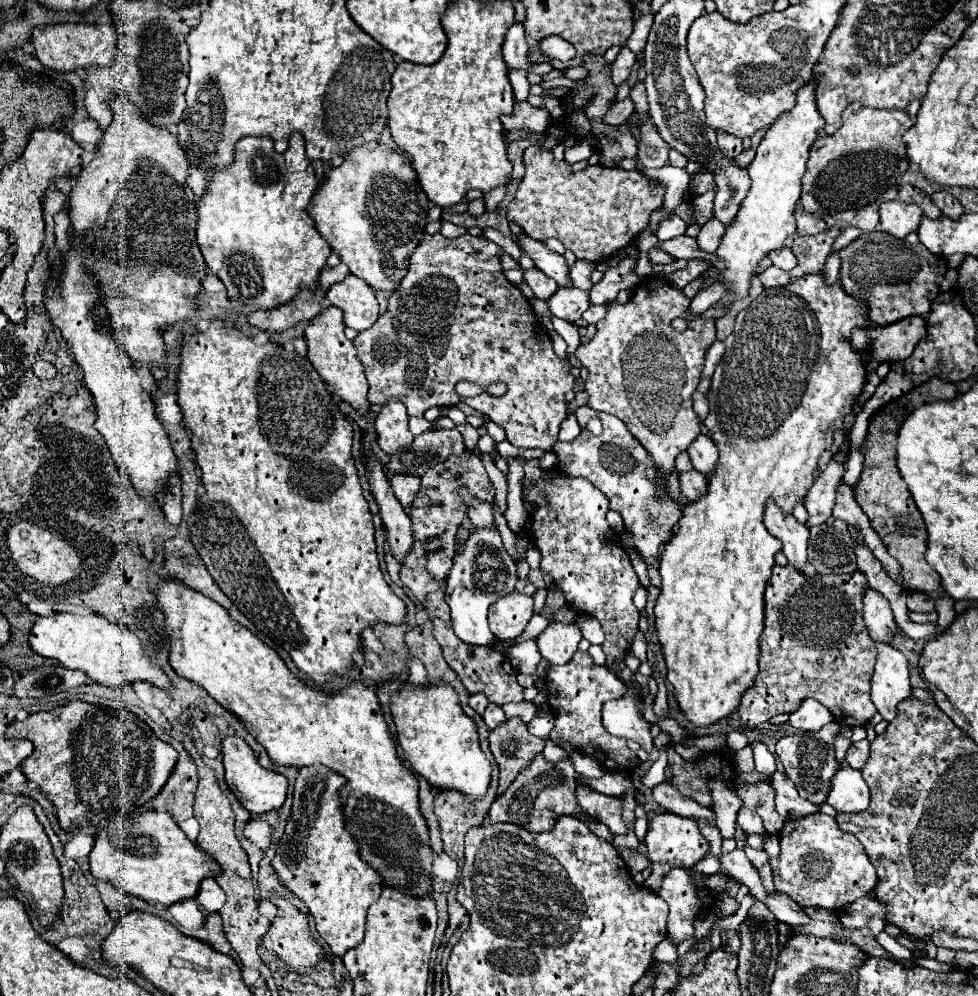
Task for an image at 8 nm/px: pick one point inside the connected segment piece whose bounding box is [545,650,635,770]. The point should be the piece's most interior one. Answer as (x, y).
(577, 690)

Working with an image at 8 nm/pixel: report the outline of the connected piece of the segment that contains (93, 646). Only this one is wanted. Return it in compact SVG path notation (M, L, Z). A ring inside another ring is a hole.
M55 614L55 616L39 616L31 636L31 648L45 656L57 660L61 666L71 670L83 670L93 682L103 686L123 686L133 682L149 682L157 688L169 688L171 682L165 672L151 664L139 638L103 616L79 616L79 614Z

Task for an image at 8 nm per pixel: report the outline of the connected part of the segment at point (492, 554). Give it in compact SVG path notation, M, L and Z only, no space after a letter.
M475 528L463 552L453 558L453 568L447 576L445 590L445 602L451 610L451 626L461 642L471 646L487 646L495 640L487 624L487 610L493 602L511 594L515 590L515 582L515 562L503 548L501 534L495 528Z

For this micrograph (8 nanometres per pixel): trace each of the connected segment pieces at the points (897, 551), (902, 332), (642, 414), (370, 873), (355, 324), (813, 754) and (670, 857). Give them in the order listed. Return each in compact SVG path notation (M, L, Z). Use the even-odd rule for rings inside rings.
M929 380L927 384L921 384L911 394L899 398L897 402L889 404L887 408L879 410L871 422L867 438L861 446L861 452L865 456L863 472L859 476L859 482L855 484L855 500L861 506L861 510L869 516L873 530L881 536L885 548L889 554L901 564L903 574L903 590L907 592L935 592L941 586L941 580L937 572L927 564L925 550L927 550L927 530L925 522L911 498L911 492L907 490L907 484L899 476L899 470L895 466L895 448L897 448L897 428L905 414L909 414L913 408L921 404L929 404L935 400L953 400L957 396L957 388L949 382L941 380Z
M909 316L889 326L865 326L855 328L851 344L855 350L865 352L867 360L899 362L907 360L917 342L925 336L925 320L921 316Z
M649 276L639 288L633 290L627 304L607 304L607 314L597 322L597 334L589 344L581 344L575 352L577 360L587 368L585 392L589 394L589 406L599 412L607 412L625 422L627 430L651 452L661 472L661 484L667 484L667 474L675 464L675 458L689 448L689 444L701 434L701 420L693 410L693 392L697 390L703 360L707 348L715 342L715 320L703 320L689 312L691 300L681 288L669 284L667 278ZM675 318L687 320L687 330L677 332L671 322Z
M313 764L299 768L293 816L285 826L273 860L281 882L309 906L317 932L337 956L343 956L347 948L355 948L363 940L367 910L381 896L379 874L361 860L359 846L343 822L339 792L345 784L347 778L327 766Z
M349 274L343 282L337 282L329 288L327 298L333 306L343 310L343 322L355 330L367 330L379 318L379 304L375 290L371 286Z
M829 722L819 732L809 732L809 736L807 734L805 736L789 734L777 742L775 754L781 760L787 778L791 778L795 782L799 796L813 804L823 804L827 800L827 794L831 788L831 778L839 770L839 762L835 758L835 746L833 746L833 740L839 734L839 728L841 726L837 722Z
M663 812L663 814L655 814L649 822L647 828L647 836L645 836L645 846L647 846L647 856L653 862L653 872L651 876L645 880L645 886L653 892L659 890L661 878L671 870L671 868L691 868L695 866L699 860L703 860L703 856L709 852L709 842L703 838L703 834L699 832L699 826L693 818L681 818L673 812Z

